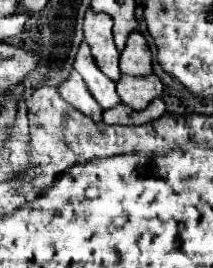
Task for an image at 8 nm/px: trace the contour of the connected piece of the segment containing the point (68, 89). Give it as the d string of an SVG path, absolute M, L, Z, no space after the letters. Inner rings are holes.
M72 71L70 77L58 87L58 93L62 95L62 99L64 99L66 103L70 103L72 107L76 107L80 113L92 117L96 123L102 121L104 109L102 109L102 107L96 103L96 99L90 95L84 79L82 79L76 71Z

